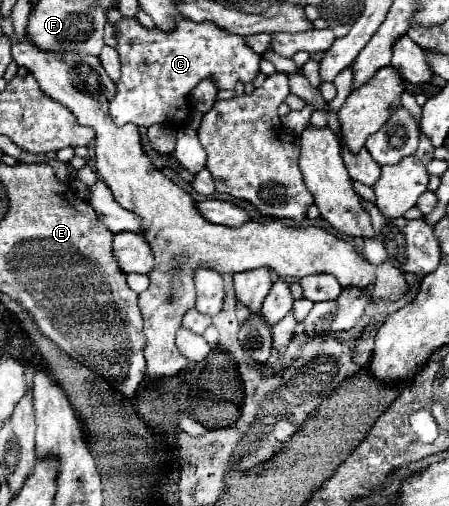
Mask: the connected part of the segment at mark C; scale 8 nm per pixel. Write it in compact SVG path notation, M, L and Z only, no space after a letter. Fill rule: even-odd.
M122 19L116 25L120 55L120 79L116 81L116 97L110 101L110 117L124 125L186 125L192 107L188 105L190 91L198 81L212 77L219 90L233 90L238 81L252 83L258 75L260 55L244 45L244 37L232 35L214 23L194 23L178 19L176 29L164 33L160 29L146 29L138 19Z

